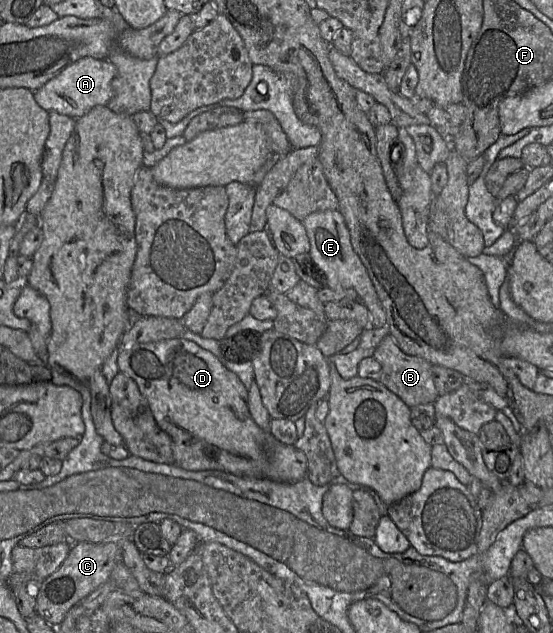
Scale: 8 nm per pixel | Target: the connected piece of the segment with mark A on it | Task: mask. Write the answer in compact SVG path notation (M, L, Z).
M84 57L35 90L34 98L47 112L58 112L77 119L97 105L107 105L113 95L111 82L116 73L115 65L107 59Z

